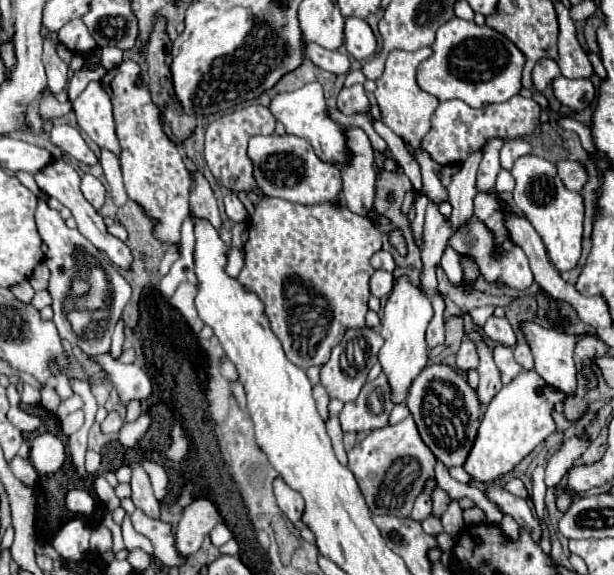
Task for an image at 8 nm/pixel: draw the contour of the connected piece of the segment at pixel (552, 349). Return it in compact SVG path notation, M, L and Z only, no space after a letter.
M523 322L521 328L523 328L527 342L531 346L531 352L535 356L535 372L545 380L547 386L551 386L557 392L563 392L567 396L573 396L577 392L577 368L573 366L573 350L575 350L575 344L581 338L585 338L587 334L557 332L553 328L541 328L533 322Z

